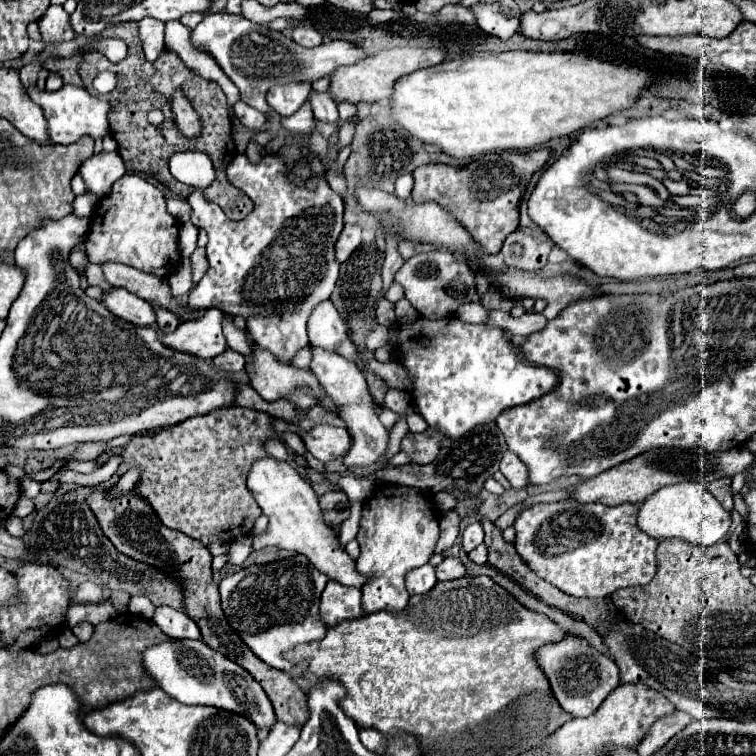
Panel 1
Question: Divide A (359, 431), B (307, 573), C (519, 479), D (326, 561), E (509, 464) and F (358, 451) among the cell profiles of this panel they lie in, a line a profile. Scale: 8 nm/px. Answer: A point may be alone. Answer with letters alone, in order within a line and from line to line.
A F
B
C E
D

